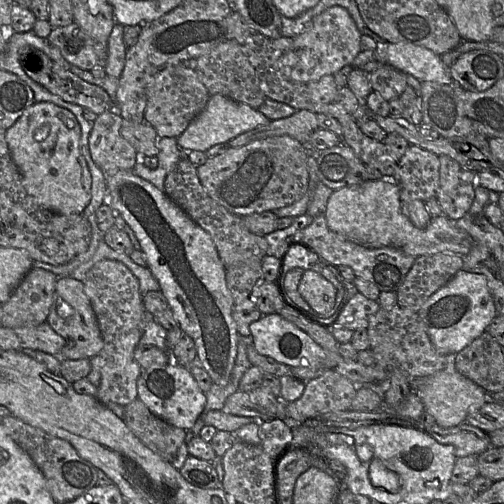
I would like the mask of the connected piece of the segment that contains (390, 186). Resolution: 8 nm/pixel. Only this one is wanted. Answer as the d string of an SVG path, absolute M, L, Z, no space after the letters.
M391 179L365 181L333 191L325 212L328 227L344 238L369 248L393 247L406 254L420 257L437 253L469 253L472 240L445 215L432 218L424 228L417 228L405 214L400 191Z

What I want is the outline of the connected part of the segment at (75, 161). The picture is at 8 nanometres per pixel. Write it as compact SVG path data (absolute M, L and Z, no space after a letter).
M34 102L6 130L13 162L29 196L41 207L63 215L82 214L91 200L91 174L80 150L81 129L76 117L51 102Z

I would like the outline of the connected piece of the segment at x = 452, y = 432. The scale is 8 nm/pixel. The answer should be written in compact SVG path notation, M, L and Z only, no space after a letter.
M467 423L449 428L434 425L428 433L440 444L454 446L457 458L478 456L492 447L488 433Z

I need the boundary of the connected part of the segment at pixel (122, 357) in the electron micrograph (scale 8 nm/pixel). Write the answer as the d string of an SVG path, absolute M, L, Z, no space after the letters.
M106 259L96 263L82 282L96 315L104 346L99 354L105 364L101 368L96 399L103 404L115 403L125 407L137 398L137 381L143 370L134 358L145 325L139 281L123 263Z

